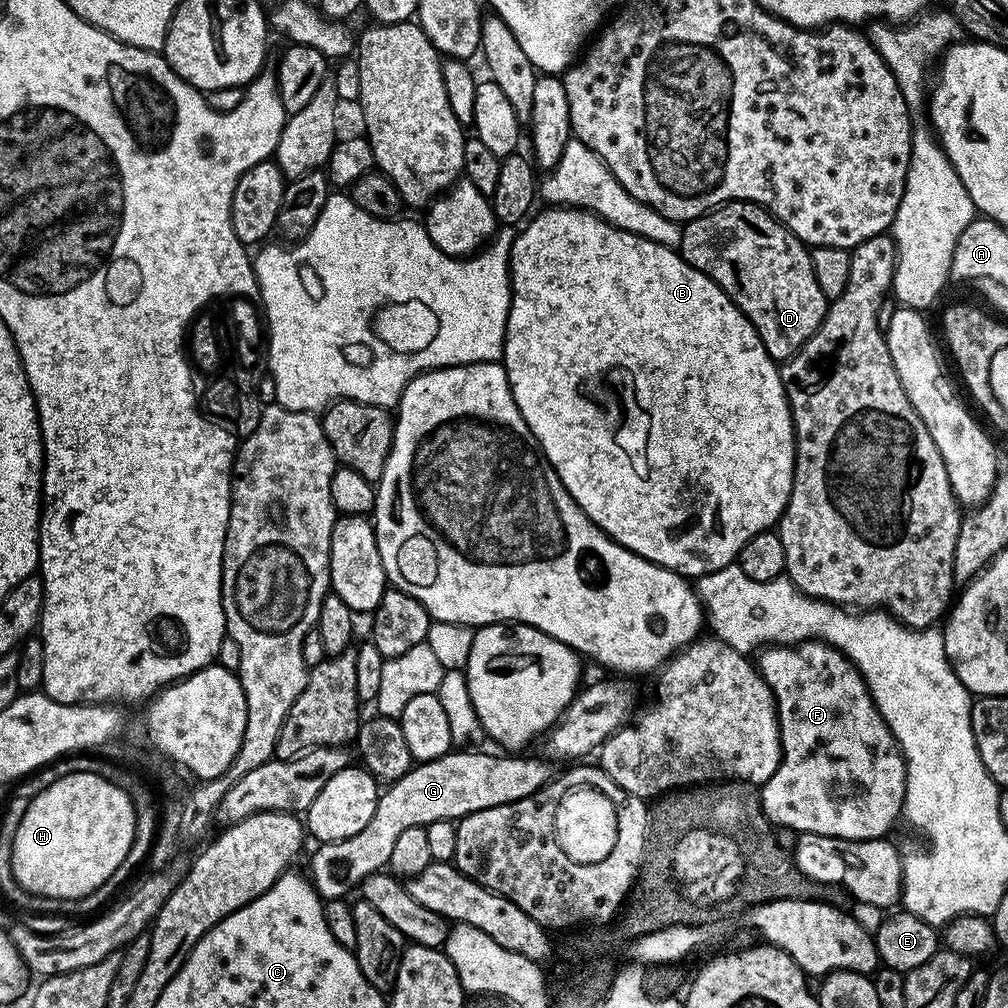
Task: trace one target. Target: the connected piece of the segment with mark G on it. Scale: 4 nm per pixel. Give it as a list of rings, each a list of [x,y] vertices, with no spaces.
[[[453,750],[442,758],[417,763],[402,778],[391,781],[379,793],[374,818],[345,840],[330,840],[319,845],[306,867],[307,875],[321,900],[343,900],[348,891],[359,889],[370,874],[387,869],[394,845],[404,831],[427,828],[430,822],[459,822],[464,816],[491,807],[518,802],[542,790],[554,778],[551,759],[543,755],[500,754],[491,756],[485,750]]]

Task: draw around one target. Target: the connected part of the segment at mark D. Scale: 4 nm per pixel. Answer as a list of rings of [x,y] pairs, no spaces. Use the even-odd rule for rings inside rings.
[[[733,200],[695,216],[681,227],[678,251],[736,303],[777,362],[789,360],[826,318],[830,302],[814,278],[811,251],[759,204]]]

